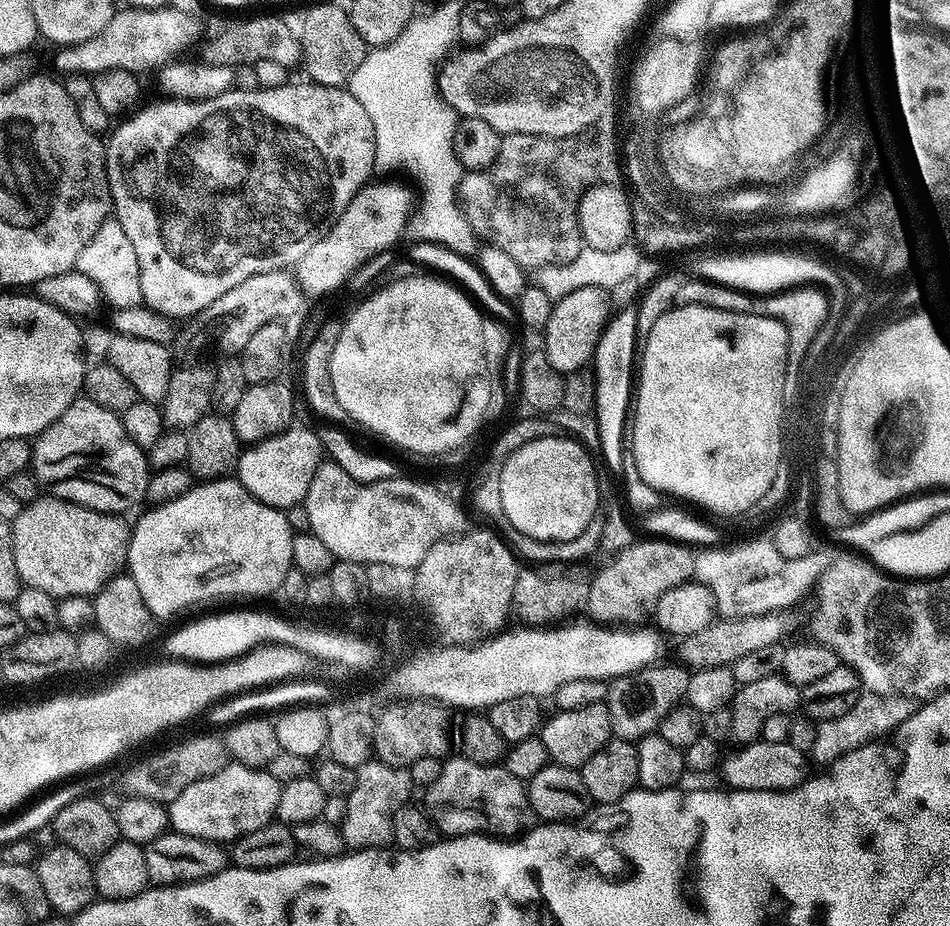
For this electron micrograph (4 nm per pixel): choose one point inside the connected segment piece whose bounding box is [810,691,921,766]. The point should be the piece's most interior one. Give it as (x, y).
(874, 716)

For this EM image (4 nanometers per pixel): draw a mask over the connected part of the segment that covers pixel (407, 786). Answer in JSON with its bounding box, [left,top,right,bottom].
[342,758,414,850]

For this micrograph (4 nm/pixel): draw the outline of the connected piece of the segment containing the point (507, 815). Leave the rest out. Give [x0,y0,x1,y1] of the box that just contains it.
[423,754,534,838]

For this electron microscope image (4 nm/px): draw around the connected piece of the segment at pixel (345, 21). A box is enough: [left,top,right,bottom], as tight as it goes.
[298,4,366,88]

